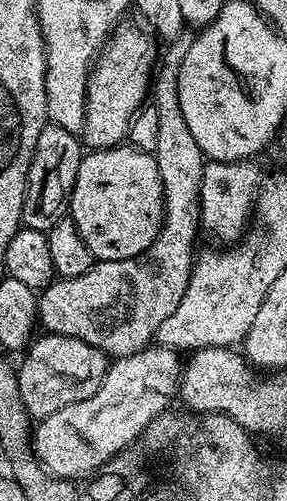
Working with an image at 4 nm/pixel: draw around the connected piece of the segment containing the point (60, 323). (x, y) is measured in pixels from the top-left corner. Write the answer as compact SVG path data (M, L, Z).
M183 32L171 39L167 43L168 51L163 51L162 61L159 63L158 69L154 74L154 105L156 115L158 116L158 144L154 151L154 157L158 164L158 176L162 176L162 188L164 189L164 223L158 232L158 236L154 240L154 244L150 244L150 248L146 248L146 252L142 252L133 258L126 260L110 260L109 262L93 261L92 267L86 272L82 272L82 276L74 276L73 278L57 277L53 282L39 291L38 294L38 322L47 333L61 334L62 336L74 336L78 340L82 340L86 344L90 344L94 348L98 348L102 353L111 356L113 359L125 358L131 354L137 354L145 346L149 345L155 339L158 328L162 328L162 320L166 320L166 316L174 313L174 308L178 308L178 304L182 304L182 296L188 287L190 280L190 272L192 271L192 263L194 261L194 253L192 249L196 246L196 233L201 233L200 225L200 189L202 188L202 176L204 175L204 167L206 159L202 148L198 148L198 143L194 141L194 135L191 134L189 126L186 125L186 120L182 116L182 104L178 104L178 72L182 68L182 60L186 60L186 52L190 48L193 35L188 32Z

